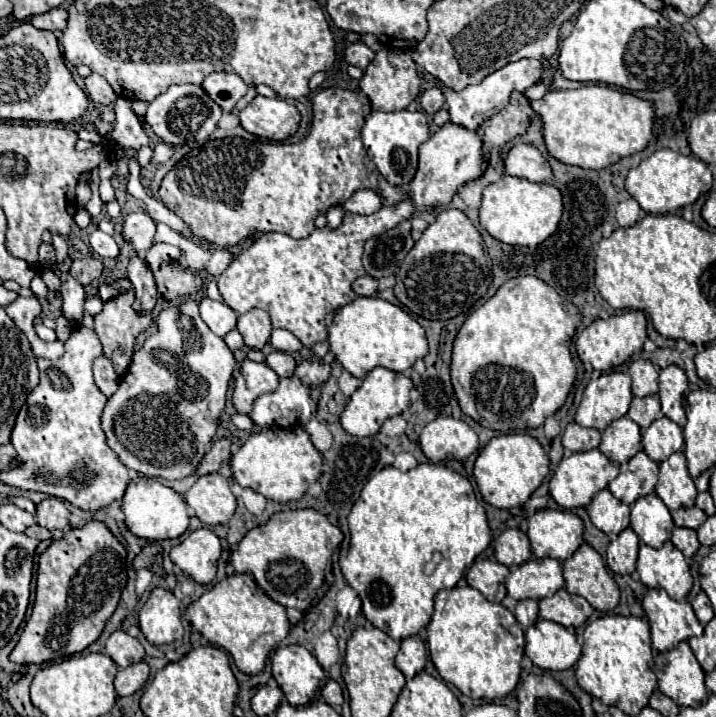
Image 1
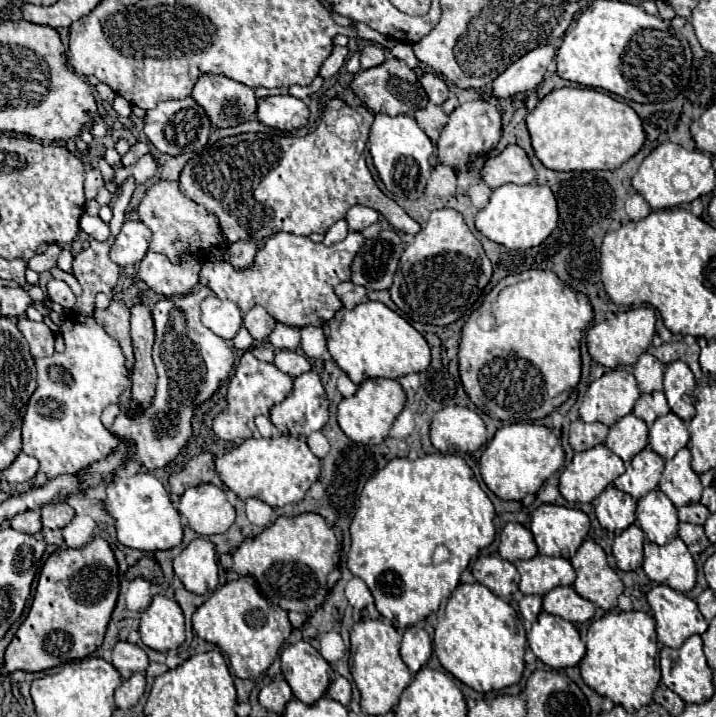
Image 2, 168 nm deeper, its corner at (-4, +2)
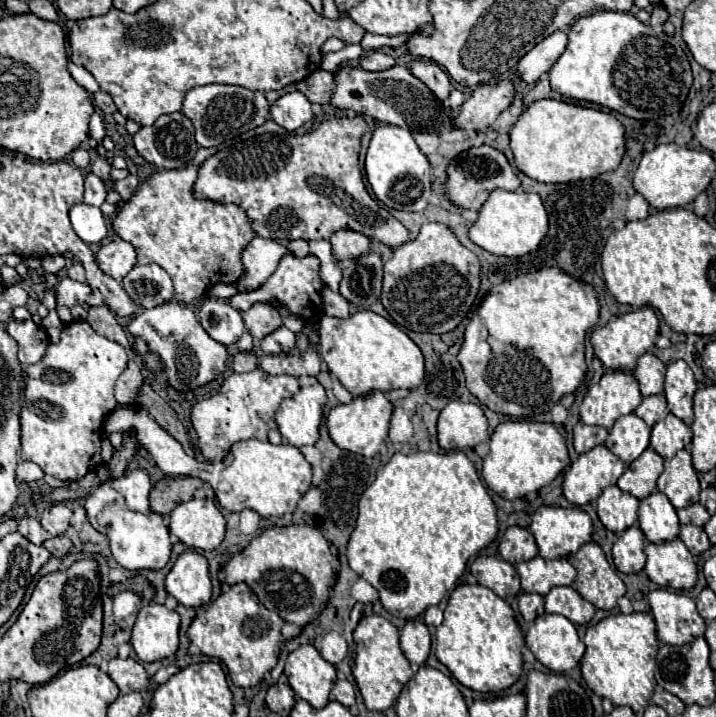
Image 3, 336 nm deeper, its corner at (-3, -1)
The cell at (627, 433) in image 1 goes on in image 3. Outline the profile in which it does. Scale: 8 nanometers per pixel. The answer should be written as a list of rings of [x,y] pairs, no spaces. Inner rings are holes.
[[[629,413],[617,419],[613,429],[609,431],[605,447],[621,461],[631,463],[649,447],[649,433],[651,427],[647,427],[645,421],[635,413]]]

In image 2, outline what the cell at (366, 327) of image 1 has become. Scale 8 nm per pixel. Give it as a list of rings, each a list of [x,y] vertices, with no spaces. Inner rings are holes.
[[[364,302],[354,310],[344,310],[340,324],[336,320],[324,324],[324,334],[330,356],[354,384],[362,384],[368,378],[396,380],[410,372],[420,374],[430,366],[430,348],[422,334],[382,302]]]

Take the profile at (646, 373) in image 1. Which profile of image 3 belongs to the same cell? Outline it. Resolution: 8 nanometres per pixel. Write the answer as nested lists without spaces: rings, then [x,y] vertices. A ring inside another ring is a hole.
[[[645,353],[645,355],[639,357],[633,375],[635,375],[635,379],[639,381],[639,389],[641,389],[643,397],[663,393],[665,363],[659,361],[653,353]]]

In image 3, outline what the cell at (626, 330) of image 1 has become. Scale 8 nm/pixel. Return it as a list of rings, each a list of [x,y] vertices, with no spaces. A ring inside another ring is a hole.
[[[643,307],[639,311],[619,315],[615,321],[609,321],[605,327],[597,327],[591,333],[591,345],[595,349],[595,357],[607,369],[633,371],[637,365],[637,359],[649,349],[653,349],[657,335],[659,335],[659,319],[651,307]]]

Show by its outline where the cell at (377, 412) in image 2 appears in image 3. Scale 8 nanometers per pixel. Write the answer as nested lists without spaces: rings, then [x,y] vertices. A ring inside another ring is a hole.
[[[371,391],[363,397],[355,397],[347,405],[337,405],[331,409],[327,417],[327,429],[331,439],[341,447],[351,453],[359,453],[365,457],[373,457],[379,453],[379,447],[387,439],[389,431],[389,421],[393,413],[393,403],[385,397],[383,391]]]

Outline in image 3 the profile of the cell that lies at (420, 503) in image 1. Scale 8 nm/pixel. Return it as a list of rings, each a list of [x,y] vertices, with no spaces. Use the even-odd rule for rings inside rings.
[[[419,451],[419,453],[409,453],[409,455],[395,453],[389,459],[389,463],[381,471],[377,471],[375,481],[365,489],[365,493],[359,499],[359,515],[357,515],[357,525],[355,525],[351,539],[349,539],[349,545],[347,545],[347,559],[349,559],[349,567],[379,591],[379,599],[381,599],[383,609],[387,609],[391,615],[401,617],[401,619],[417,619],[427,607],[439,605],[439,601],[445,597],[445,593],[455,589],[455,583],[463,575],[469,557],[475,555],[477,551],[481,551],[483,547],[487,547],[495,537],[497,537],[495,503],[489,497],[485,485],[481,483],[479,475],[475,471],[475,465],[465,457],[463,451],[455,451],[455,453],[421,453]]]

